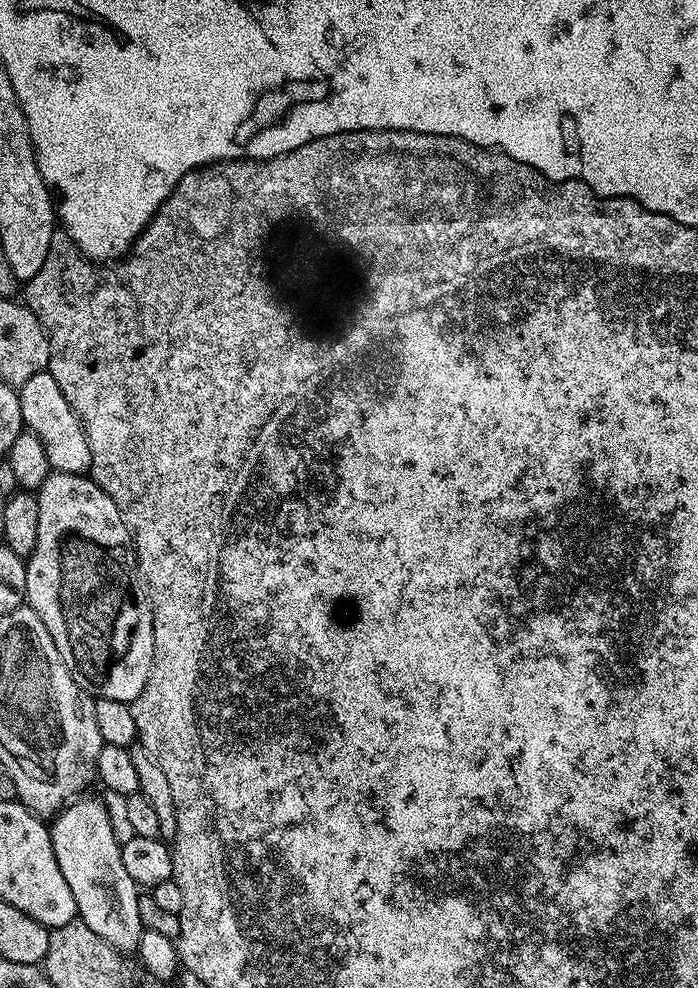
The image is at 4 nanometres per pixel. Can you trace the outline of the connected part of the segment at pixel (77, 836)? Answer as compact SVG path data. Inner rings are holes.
M88 799L78 800L77 804L73 805L71 810L56 822L58 824L51 827L54 858L58 858L58 870L62 870L62 878L66 878L66 886L70 886L70 894L74 894L78 919L86 922L86 926L90 926L90 930L94 930L98 938L106 938L106 942L116 952L135 953L140 947L140 935L144 932L142 918L138 918L138 898L142 892L134 882L134 878L130 878L130 873L126 871L126 866L122 863L120 843L110 830L108 816L104 812L101 801Z

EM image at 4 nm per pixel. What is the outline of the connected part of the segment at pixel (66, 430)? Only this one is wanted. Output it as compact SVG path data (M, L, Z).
M45 370L34 374L34 378L30 378L18 391L24 427L38 438L38 442L46 450L52 471L85 475L92 466L90 442L76 411L70 406L70 402L66 402L66 394L62 394L58 382L54 382L51 374Z

